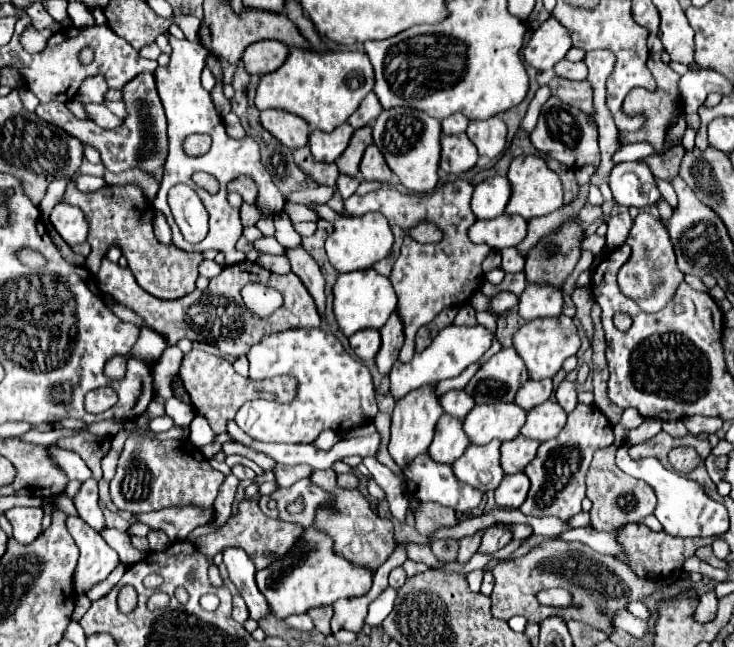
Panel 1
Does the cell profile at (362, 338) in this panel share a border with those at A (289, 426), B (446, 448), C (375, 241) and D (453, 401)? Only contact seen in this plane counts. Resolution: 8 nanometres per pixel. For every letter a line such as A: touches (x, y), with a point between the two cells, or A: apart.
A: touches (358, 358)
B: apart
C: apart
D: apart

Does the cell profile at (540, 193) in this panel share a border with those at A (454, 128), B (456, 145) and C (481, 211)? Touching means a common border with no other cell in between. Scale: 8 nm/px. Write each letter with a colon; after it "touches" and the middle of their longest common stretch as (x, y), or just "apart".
A: apart
B: apart
C: touches (510, 192)

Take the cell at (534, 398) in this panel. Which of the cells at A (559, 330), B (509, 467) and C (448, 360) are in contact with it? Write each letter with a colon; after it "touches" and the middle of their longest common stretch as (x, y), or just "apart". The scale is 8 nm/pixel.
A: touches (539, 380)
B: apart
C: apart

